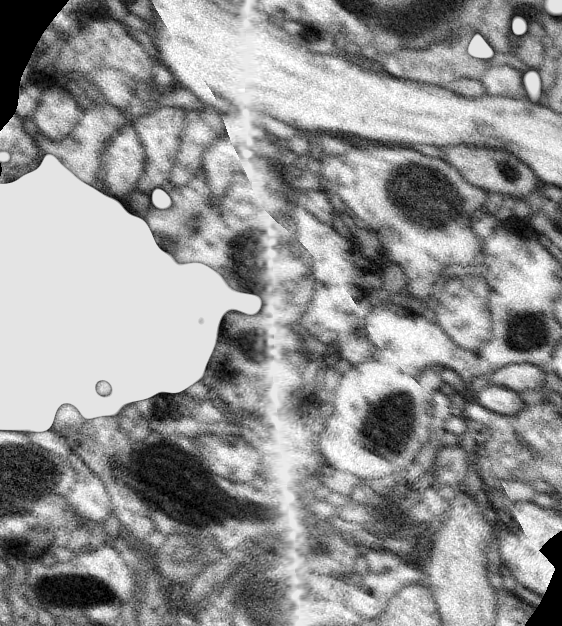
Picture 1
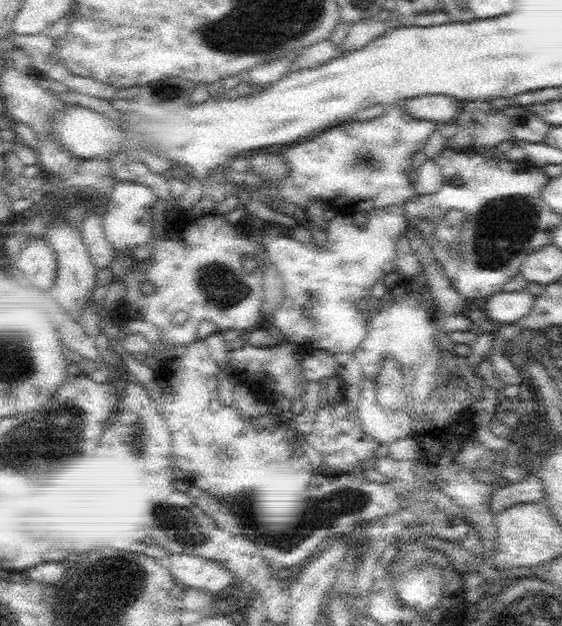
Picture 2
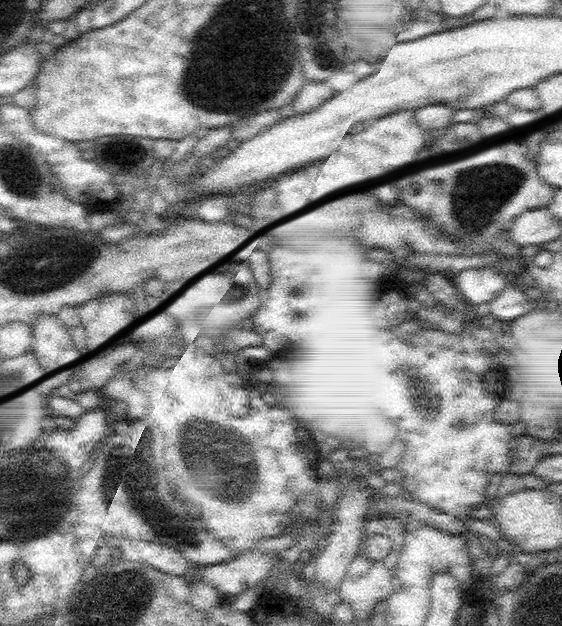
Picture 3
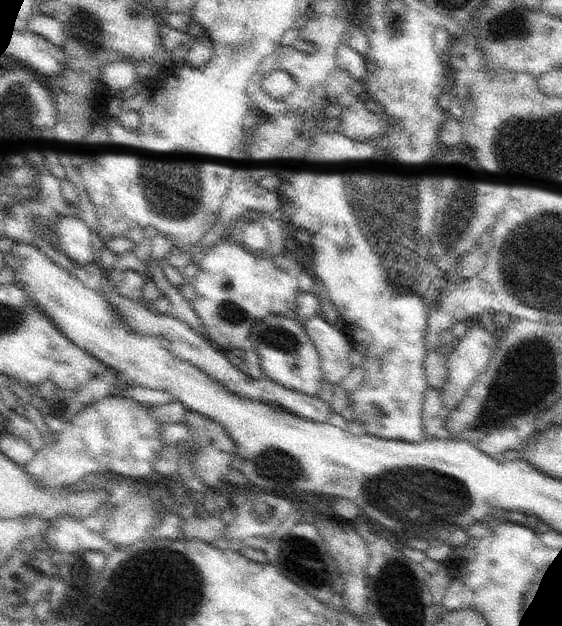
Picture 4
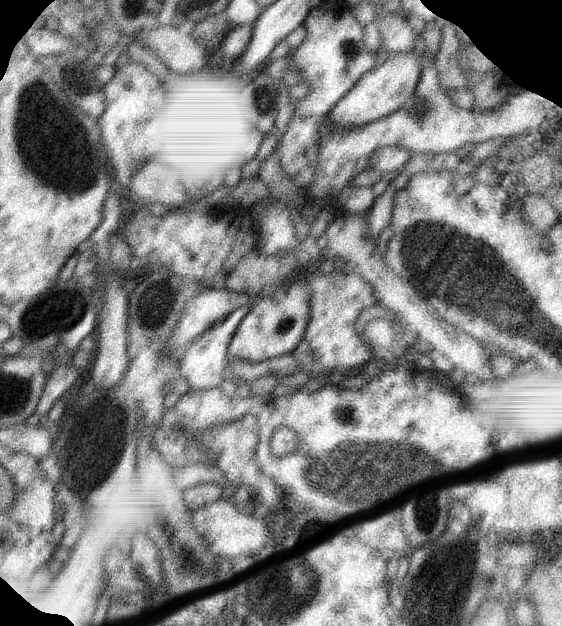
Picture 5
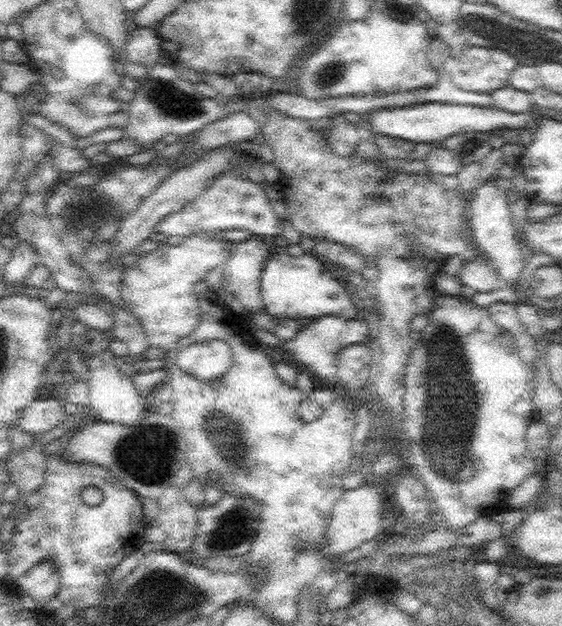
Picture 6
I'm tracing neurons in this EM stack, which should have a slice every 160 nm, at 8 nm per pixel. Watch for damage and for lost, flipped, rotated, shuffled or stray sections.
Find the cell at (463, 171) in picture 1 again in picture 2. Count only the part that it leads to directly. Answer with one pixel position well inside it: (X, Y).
(443, 109)

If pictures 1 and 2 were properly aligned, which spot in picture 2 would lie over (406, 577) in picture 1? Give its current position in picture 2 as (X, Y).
(503, 494)

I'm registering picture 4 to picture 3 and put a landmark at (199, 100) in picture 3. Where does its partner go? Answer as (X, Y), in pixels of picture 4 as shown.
(208, 580)

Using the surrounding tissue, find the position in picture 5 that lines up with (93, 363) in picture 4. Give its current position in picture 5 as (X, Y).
(294, 146)

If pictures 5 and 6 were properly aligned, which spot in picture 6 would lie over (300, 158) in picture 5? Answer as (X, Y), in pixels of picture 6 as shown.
(441, 212)

